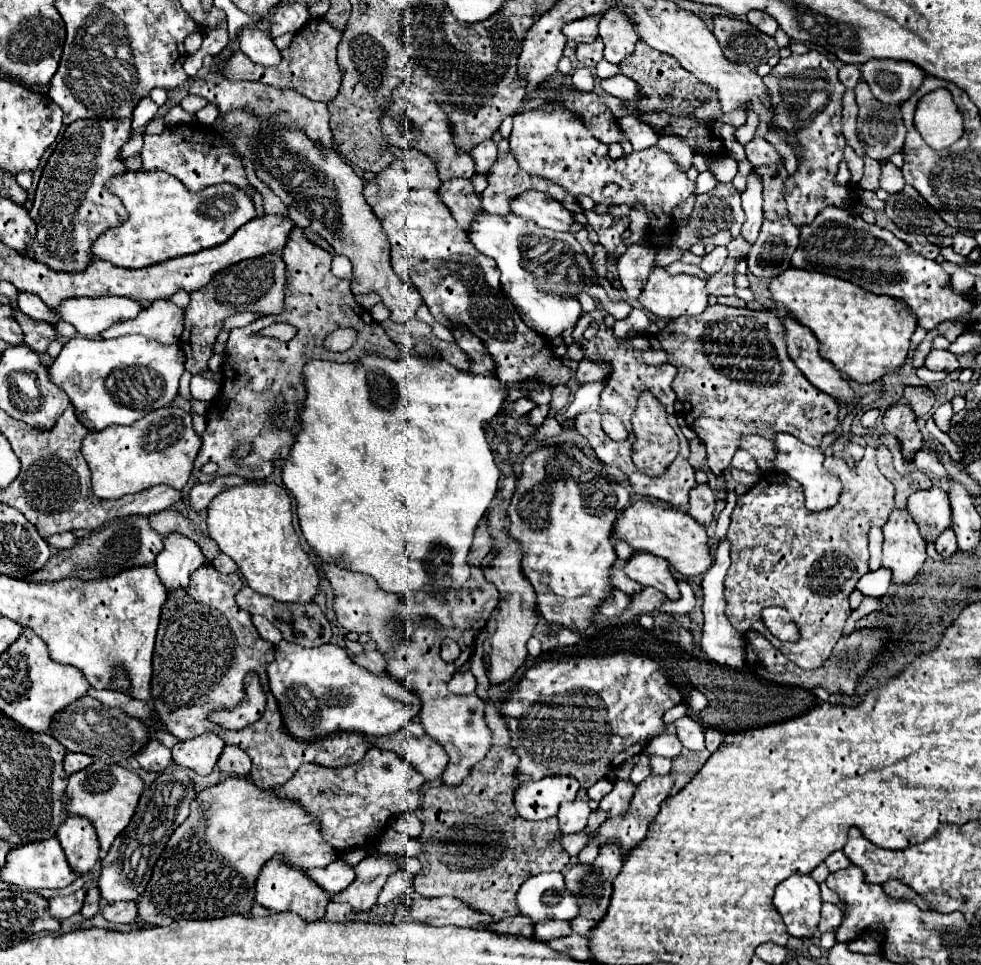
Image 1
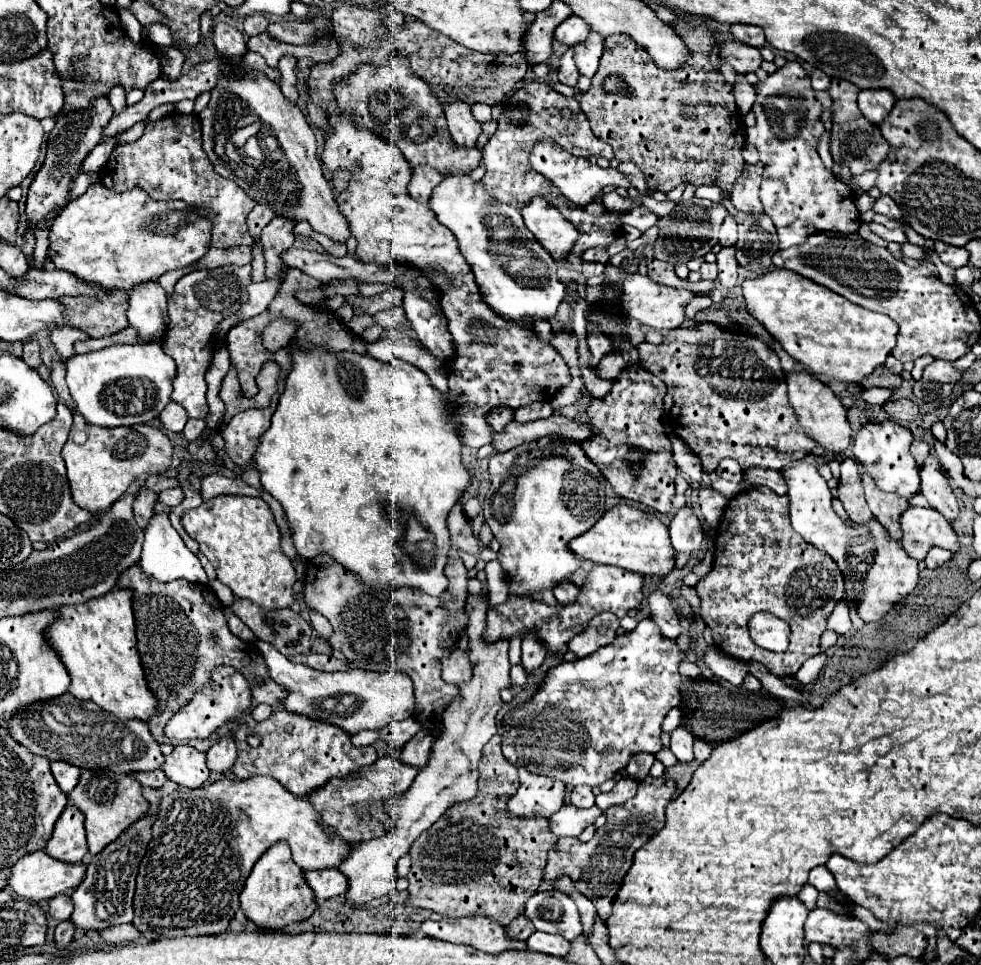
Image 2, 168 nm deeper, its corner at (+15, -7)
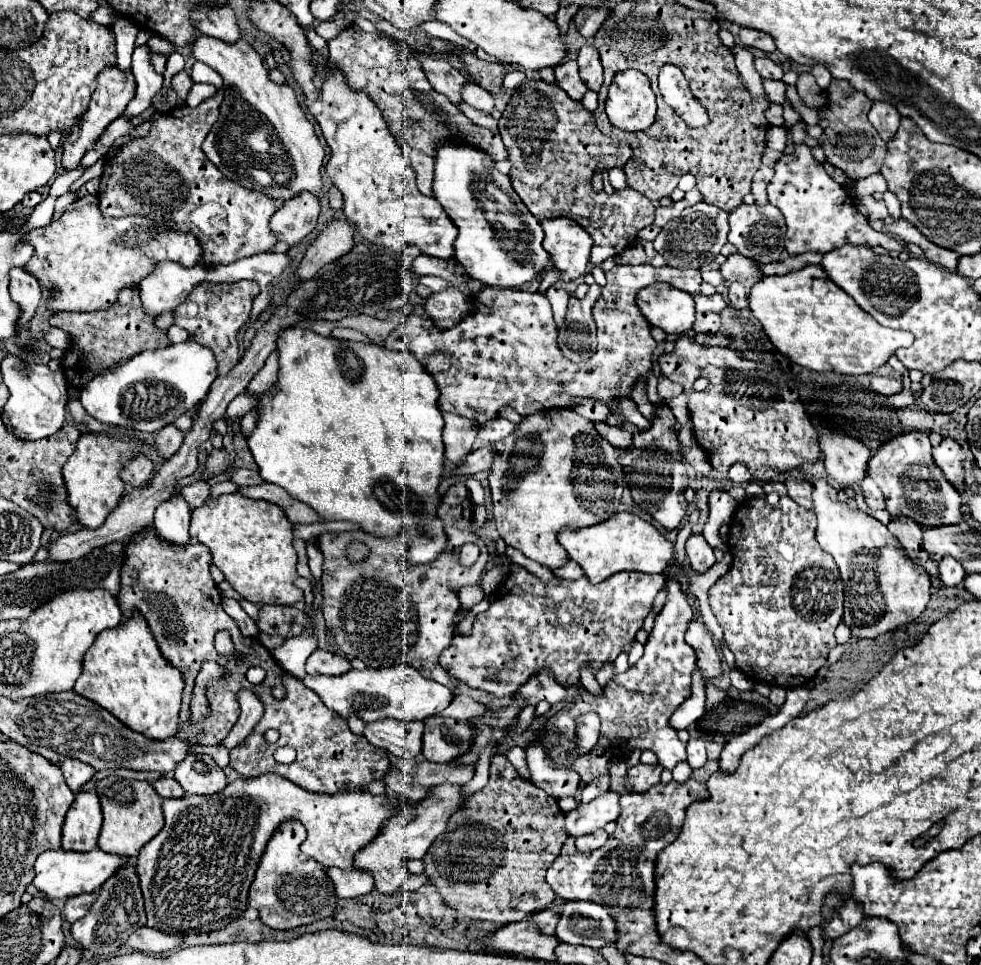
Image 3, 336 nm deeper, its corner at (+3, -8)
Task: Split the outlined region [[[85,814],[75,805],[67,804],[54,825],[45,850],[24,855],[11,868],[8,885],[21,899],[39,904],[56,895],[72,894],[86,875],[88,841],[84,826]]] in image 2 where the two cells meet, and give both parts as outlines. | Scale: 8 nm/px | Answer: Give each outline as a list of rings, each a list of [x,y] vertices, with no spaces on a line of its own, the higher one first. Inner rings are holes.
[[[67,804],[55,822],[54,831],[44,851],[64,863],[87,861],[89,854],[84,819],[85,814],[80,809]]]
[[[44,850],[24,855],[11,868],[8,885],[21,899],[39,904],[56,895],[72,894],[85,878],[87,861],[81,863],[64,863],[50,857]]]

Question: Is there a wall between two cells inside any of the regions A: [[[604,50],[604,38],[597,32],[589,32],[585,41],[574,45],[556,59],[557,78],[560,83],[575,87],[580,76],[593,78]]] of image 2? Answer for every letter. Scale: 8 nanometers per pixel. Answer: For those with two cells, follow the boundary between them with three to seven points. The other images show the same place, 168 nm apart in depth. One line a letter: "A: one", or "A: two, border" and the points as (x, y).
A: two, border (572, 48), (572, 59), (580, 75)

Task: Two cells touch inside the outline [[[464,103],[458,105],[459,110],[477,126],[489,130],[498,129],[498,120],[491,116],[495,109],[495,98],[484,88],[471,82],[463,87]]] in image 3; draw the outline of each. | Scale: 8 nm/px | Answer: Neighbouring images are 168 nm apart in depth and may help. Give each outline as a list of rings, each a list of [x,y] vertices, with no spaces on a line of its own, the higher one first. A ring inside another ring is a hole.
[[[466,82],[463,87],[462,97],[464,103],[469,104],[472,108],[491,114],[495,109],[495,98],[484,88],[471,82]]]
[[[462,103],[458,105],[459,110],[473,122],[477,126],[489,130],[498,129],[498,120],[493,118],[491,114],[487,114],[486,112],[480,112],[476,108],[472,108],[469,104]]]

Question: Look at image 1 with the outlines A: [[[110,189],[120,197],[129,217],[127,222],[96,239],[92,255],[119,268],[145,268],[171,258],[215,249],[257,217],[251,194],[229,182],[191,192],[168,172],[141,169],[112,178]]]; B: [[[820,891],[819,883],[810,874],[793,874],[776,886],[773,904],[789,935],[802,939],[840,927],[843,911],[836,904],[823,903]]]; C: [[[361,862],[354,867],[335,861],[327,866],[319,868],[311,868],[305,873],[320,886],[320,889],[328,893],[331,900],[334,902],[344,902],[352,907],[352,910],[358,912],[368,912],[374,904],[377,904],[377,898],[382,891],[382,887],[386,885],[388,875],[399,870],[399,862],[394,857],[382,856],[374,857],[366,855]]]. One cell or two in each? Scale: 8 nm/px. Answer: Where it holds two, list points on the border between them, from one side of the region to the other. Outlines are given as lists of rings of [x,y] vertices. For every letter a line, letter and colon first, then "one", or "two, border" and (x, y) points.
A: one
B: two, border (823, 903), (816, 928), (818, 933)
C: two, border (353, 867), (353, 880), (344, 889), (331, 897)

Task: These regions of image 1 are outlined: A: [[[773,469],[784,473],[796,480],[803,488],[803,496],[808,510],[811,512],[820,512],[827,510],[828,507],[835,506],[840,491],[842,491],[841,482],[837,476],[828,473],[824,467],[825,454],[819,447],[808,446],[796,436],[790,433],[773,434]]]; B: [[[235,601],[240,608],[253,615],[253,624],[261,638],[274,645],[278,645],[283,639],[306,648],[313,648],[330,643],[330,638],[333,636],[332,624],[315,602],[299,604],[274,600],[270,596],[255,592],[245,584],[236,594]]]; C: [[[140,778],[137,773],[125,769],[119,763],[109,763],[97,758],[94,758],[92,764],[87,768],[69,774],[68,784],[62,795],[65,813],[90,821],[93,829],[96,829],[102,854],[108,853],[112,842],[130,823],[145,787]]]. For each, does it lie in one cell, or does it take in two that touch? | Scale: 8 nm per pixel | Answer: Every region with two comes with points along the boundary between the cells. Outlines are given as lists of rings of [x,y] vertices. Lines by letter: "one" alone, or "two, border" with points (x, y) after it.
A: one
B: two, border (253, 615), (258, 614), (271, 621), (279, 629), (283, 638)
C: one

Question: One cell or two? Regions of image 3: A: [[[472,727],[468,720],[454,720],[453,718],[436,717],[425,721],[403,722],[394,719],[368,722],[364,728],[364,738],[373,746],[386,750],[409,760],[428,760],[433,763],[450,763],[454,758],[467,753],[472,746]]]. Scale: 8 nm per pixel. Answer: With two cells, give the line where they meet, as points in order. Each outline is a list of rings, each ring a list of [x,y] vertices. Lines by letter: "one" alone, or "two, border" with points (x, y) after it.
A: two, border (424, 721), (419, 753), (421, 757)

